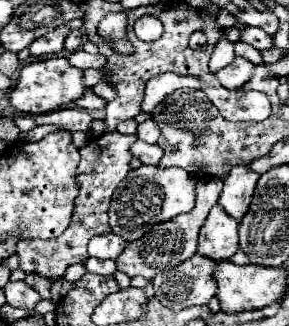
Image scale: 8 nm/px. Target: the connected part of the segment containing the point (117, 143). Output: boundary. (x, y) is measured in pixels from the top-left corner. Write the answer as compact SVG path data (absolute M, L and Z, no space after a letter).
M112 133L112 137L98 137L92 139L86 147L80 149L80 165L76 171L76 179L80 183L80 193L76 199L72 223L68 229L54 239L30 239L30 241L18 241L18 257L20 257L20 269L30 275L40 275L50 281L62 279L66 267L74 263L84 263L88 259L86 245L94 235L104 235L110 231L108 225L108 203L118 187L118 183L128 175L130 171L130 145L136 141L136 135L122 135Z

